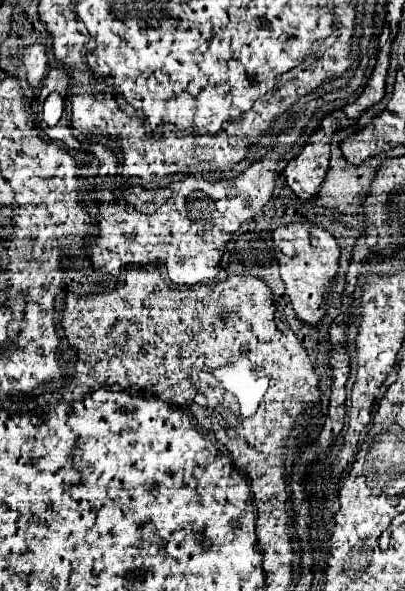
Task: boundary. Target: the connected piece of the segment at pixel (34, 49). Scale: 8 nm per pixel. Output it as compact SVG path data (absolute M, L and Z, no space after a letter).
M34 43L26 47L22 63L26 67L26 81L30 89L36 89L42 81L42 77L48 71L48 55L46 55L46 45L44 43Z

